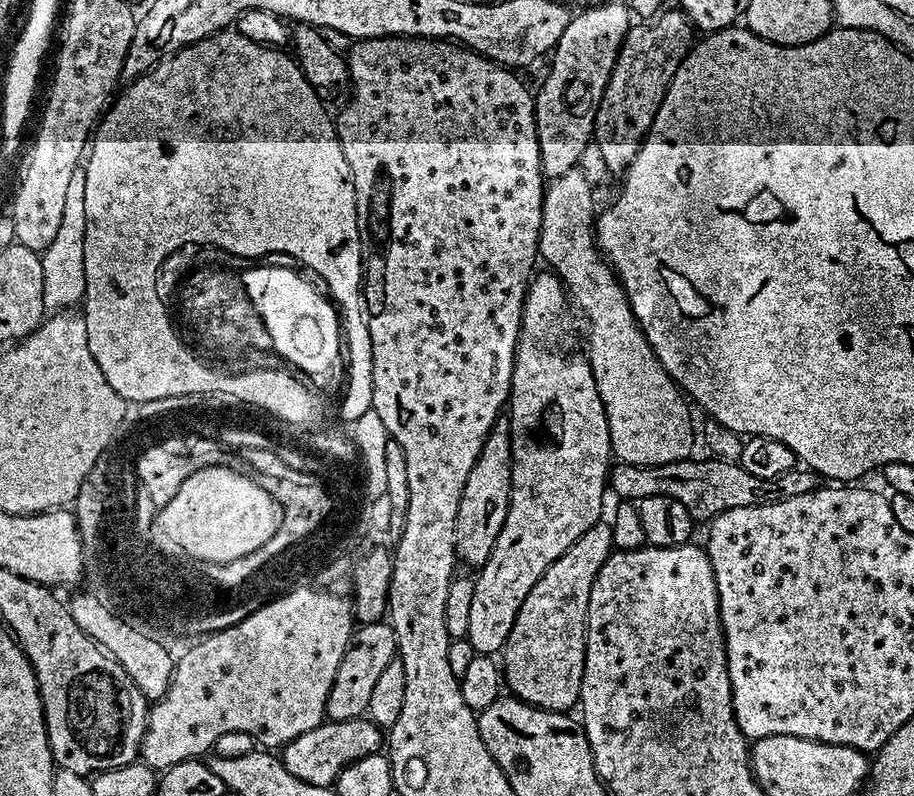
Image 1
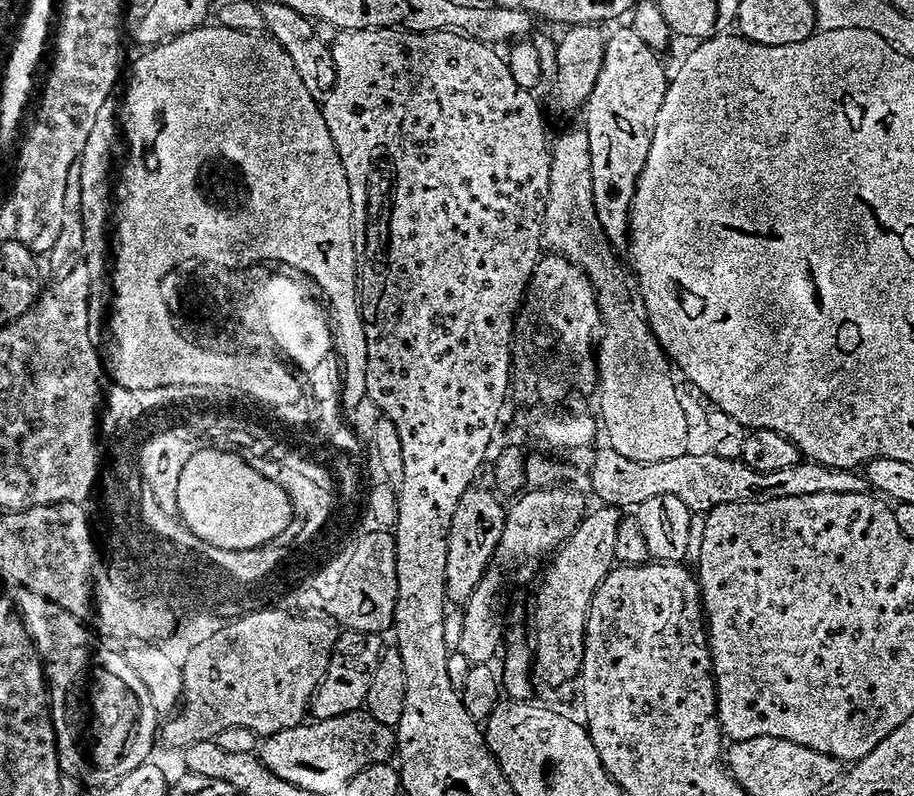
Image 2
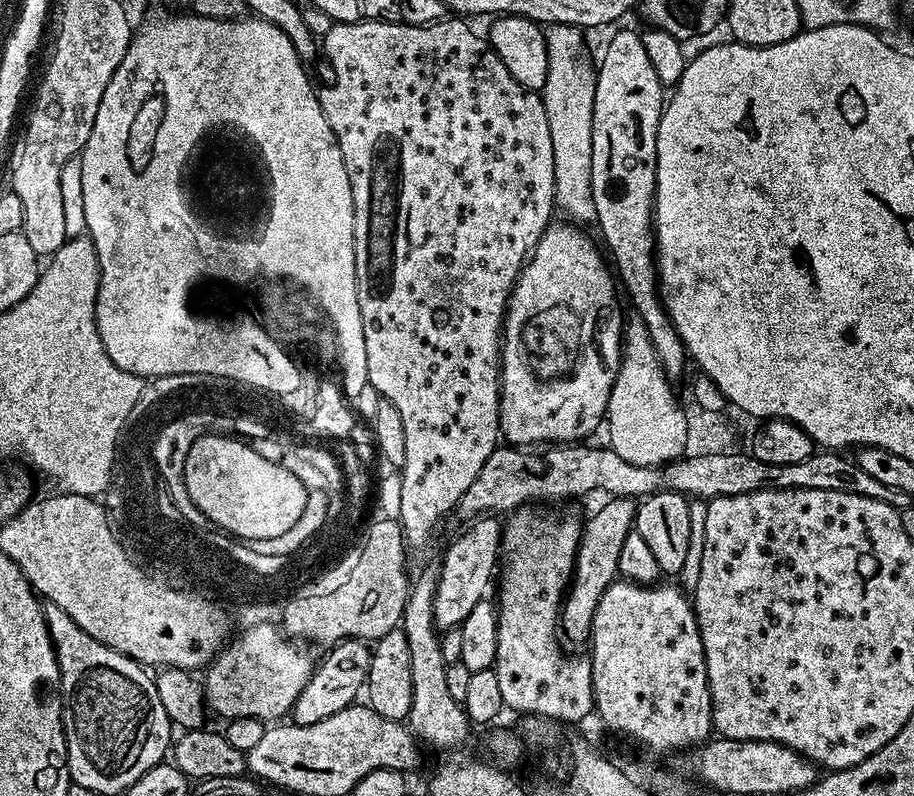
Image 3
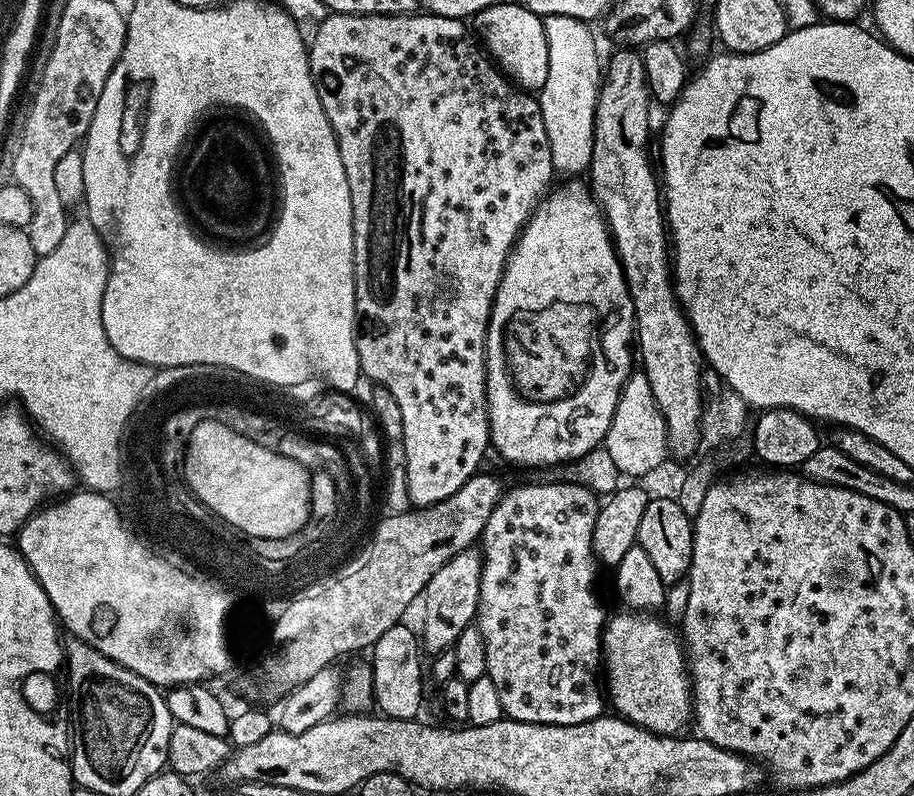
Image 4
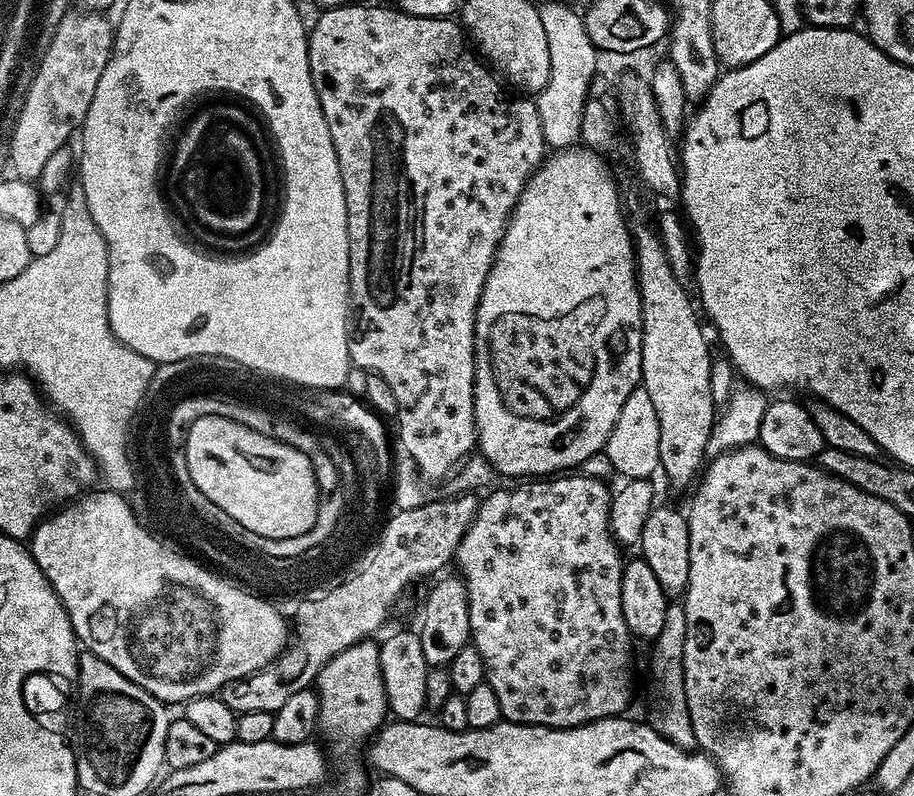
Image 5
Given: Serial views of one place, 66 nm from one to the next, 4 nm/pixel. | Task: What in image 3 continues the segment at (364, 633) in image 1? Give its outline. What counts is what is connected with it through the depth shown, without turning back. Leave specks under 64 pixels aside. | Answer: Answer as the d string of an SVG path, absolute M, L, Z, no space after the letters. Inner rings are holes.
M342 640L339 644L327 649L328 657L315 665L312 677L306 682L302 694L298 694L298 702L294 702L290 713L293 724L310 726L314 722L322 722L322 718L330 718L330 714L338 714L338 710L346 710L357 703L356 696L365 691L370 670L372 649L362 640Z

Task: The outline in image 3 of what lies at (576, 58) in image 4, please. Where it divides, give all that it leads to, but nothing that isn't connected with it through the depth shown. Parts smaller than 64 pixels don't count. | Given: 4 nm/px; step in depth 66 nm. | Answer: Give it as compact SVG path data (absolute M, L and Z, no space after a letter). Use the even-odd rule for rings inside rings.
M550 24L544 33L548 44L549 66L546 82L542 89L546 118L550 122L550 138L554 142L554 186L556 187L556 208L564 211L569 221L588 226L595 221L596 211L592 201L592 127L594 126L594 90L596 73L594 60L584 49L585 33L572 24Z

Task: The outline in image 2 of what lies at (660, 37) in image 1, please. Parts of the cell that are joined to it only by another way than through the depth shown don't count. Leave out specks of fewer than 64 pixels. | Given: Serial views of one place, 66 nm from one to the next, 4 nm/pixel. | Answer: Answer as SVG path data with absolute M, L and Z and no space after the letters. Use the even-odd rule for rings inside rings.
M631 26L616 28L604 41L604 57L602 58L602 70L598 70L598 82L594 82L594 90L590 90L590 98L582 109L582 127L588 135L590 142L590 170L592 171L592 193L594 194L594 210L598 214L598 222L602 222L602 230L606 238L612 243L612 247L617 250L627 249L630 244L630 217L632 215L632 204L636 198L636 188L639 186L639 178L646 166L646 156L650 154L650 142L654 142L654 126L658 126L658 110L662 110L662 98L666 98L668 81L670 79L669 69L664 69L661 53L654 51L646 42L638 38Z

